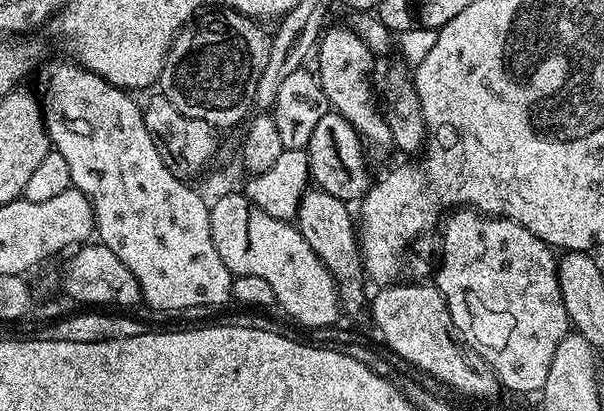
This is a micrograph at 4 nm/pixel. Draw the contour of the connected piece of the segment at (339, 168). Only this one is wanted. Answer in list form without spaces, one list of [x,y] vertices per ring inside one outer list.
[[[338,113],[321,117],[321,121],[313,128],[313,137],[309,137],[305,148],[314,186],[318,190],[333,193],[333,197],[344,201],[362,200],[373,182],[372,176],[367,176],[363,147],[365,148],[364,140],[345,117]]]

